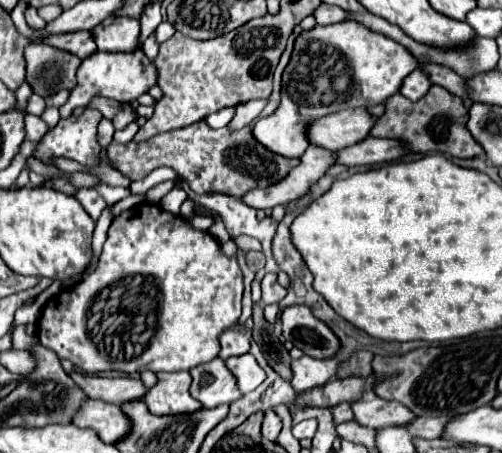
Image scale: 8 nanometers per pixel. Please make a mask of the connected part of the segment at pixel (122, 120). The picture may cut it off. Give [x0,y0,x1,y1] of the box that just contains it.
[112,103,138,129]

